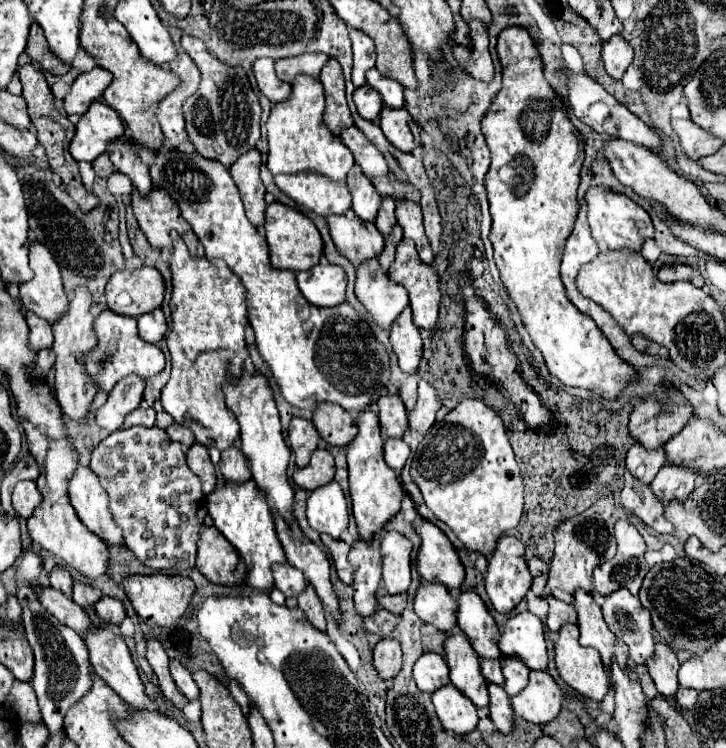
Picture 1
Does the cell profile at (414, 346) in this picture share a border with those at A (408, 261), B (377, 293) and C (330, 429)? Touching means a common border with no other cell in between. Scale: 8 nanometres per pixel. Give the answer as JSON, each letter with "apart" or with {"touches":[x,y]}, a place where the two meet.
{"A":{"touches":[412,318]},"B":{"touches":[396,318]},"C":"apart"}

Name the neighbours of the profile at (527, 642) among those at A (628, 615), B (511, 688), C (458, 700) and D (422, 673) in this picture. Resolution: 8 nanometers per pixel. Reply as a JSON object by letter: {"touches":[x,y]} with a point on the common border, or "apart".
{"A":"apart","B":{"touches":[518,659]},"C":"apart","D":"apart"}

